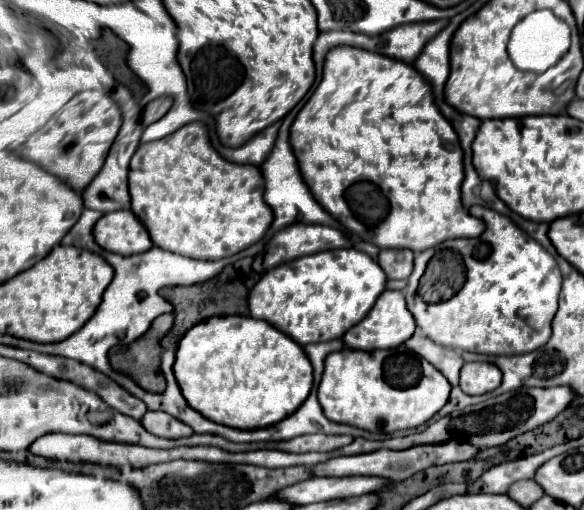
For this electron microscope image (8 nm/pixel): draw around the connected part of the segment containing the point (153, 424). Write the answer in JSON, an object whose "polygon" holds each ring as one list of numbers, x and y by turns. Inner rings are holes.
{"polygon":[[146,412,142,418,142,424,148,432,164,438,192,436,192,428,188,428,188,424,176,420,174,416,168,416,166,412]]}

